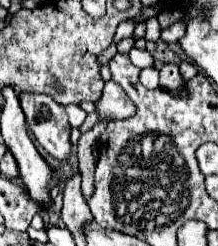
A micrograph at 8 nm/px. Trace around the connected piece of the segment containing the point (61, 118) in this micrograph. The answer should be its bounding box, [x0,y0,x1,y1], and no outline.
[20,94,70,160]

